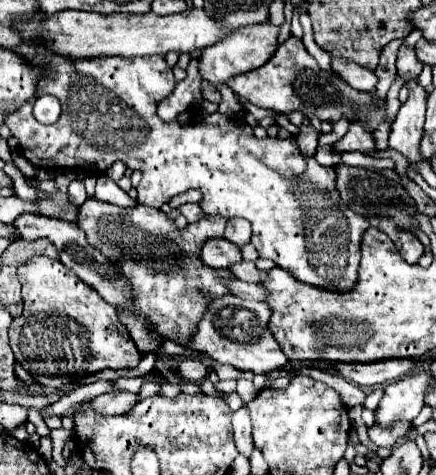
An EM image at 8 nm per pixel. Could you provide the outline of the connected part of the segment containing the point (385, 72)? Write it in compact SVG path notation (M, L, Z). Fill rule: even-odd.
M396 39L396 41L390 41L382 53L380 53L380 63L378 67L374 69L374 75L378 77L378 83L376 83L376 97L380 99L386 99L386 93L396 77L396 53L398 53L398 47L402 45L402 39Z

